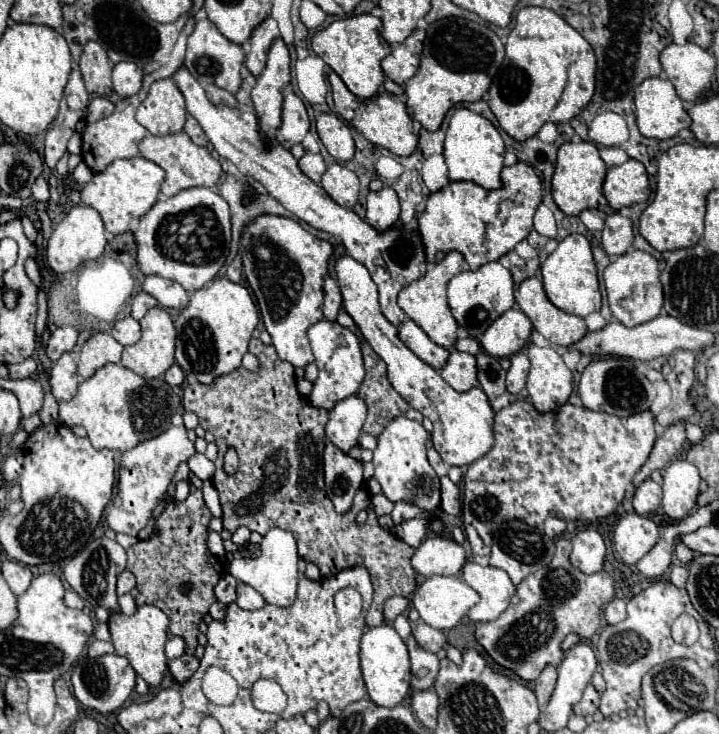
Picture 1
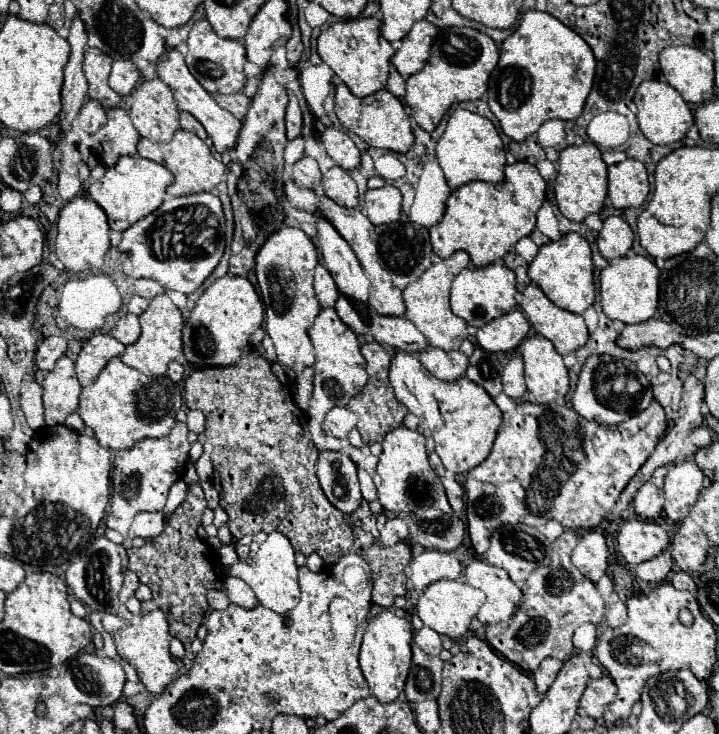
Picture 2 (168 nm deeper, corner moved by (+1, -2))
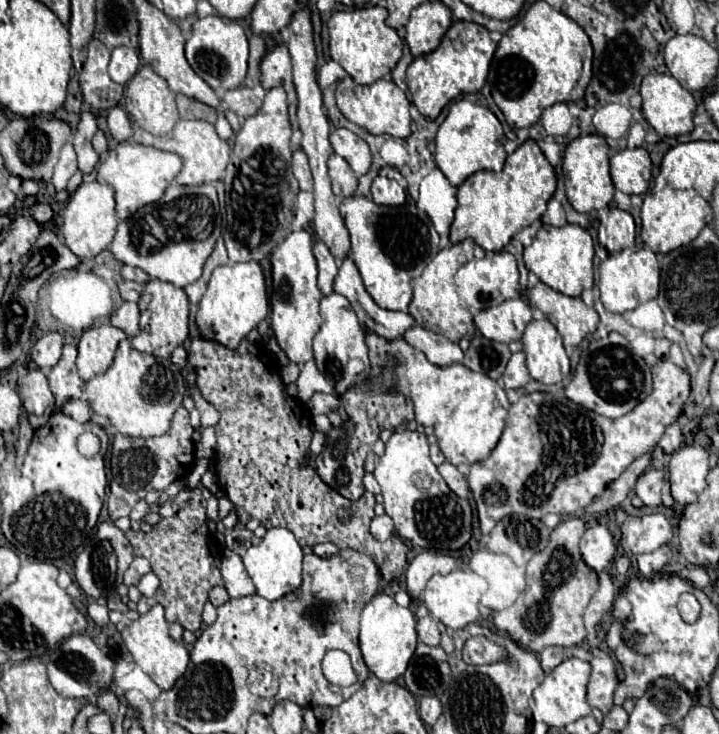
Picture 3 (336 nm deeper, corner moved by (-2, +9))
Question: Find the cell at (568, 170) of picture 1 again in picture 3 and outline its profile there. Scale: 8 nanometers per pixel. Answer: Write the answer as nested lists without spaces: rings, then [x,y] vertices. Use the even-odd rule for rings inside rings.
[[[602,135],[576,137],[574,141],[566,145],[564,159],[562,159],[562,175],[564,175],[564,185],[566,185],[566,197],[578,213],[590,213],[594,209],[604,209],[612,201],[614,185],[610,179],[608,153],[610,149]]]

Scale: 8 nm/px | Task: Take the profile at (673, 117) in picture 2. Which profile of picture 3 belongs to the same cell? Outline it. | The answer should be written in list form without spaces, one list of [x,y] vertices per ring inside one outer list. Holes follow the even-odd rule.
[[[656,73],[656,75],[646,75],[640,85],[640,95],[642,95],[642,113],[644,119],[656,129],[658,135],[662,137],[676,137],[692,131],[692,119],[696,111],[696,101],[688,89],[684,89],[670,73]]]

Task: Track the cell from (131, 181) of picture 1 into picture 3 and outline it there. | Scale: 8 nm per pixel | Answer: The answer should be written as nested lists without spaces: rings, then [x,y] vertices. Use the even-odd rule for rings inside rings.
[[[118,143],[114,145],[104,161],[98,167],[98,179],[112,185],[116,197],[116,215],[120,219],[128,219],[140,207],[158,201],[164,195],[164,189],[170,181],[180,173],[182,159],[176,153],[160,151],[154,147],[138,145],[138,143]]]

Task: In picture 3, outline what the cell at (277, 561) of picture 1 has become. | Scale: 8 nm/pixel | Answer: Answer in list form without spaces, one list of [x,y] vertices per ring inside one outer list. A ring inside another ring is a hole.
[[[286,527],[268,529],[266,535],[246,551],[242,561],[244,561],[248,575],[252,577],[254,585],[256,585],[256,593],[268,601],[276,601],[276,599],[292,593],[302,583],[302,549],[300,549],[294,533],[288,531]]]

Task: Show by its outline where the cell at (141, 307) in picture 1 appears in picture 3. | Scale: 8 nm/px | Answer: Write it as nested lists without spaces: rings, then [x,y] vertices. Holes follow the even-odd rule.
[[[124,281],[118,285],[120,287],[120,295],[124,301],[134,301],[138,303],[140,297],[142,297],[142,291],[144,291],[144,285],[142,283],[134,283],[134,281]]]

